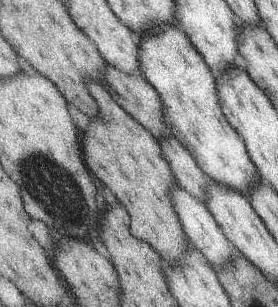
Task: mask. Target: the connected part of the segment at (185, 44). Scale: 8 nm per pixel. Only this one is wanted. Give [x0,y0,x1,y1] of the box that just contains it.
[138,25,260,196]

